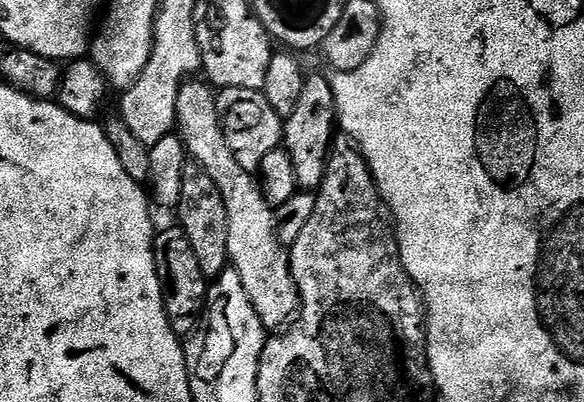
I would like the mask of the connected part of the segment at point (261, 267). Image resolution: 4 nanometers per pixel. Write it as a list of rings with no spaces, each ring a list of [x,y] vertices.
[[[189,79],[180,88],[175,127],[184,141],[187,155],[196,159],[195,167],[206,173],[214,186],[218,186],[218,194],[222,194],[228,219],[228,259],[231,267],[241,279],[265,329],[280,330],[297,315],[300,296],[296,293],[292,268],[288,265],[288,252],[280,242],[277,217],[274,209],[264,201],[257,177],[238,166],[226,142],[216,109],[217,93],[203,79],[198,79]]]

